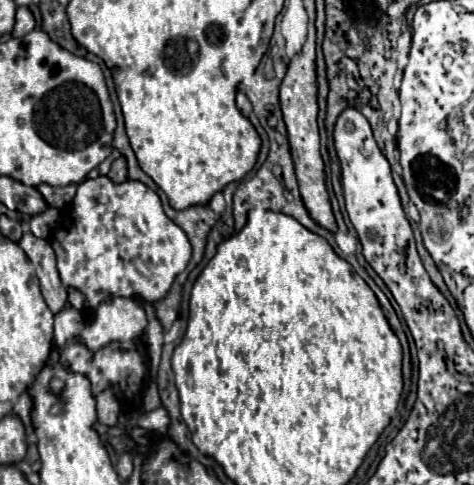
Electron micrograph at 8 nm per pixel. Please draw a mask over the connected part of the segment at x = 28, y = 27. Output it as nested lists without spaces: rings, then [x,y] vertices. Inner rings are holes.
[[[19,6],[17,8],[17,22],[15,22],[15,28],[13,28],[11,36],[13,38],[21,38],[27,32],[31,32],[33,28],[35,28],[35,16],[33,16],[33,12],[27,6]]]

